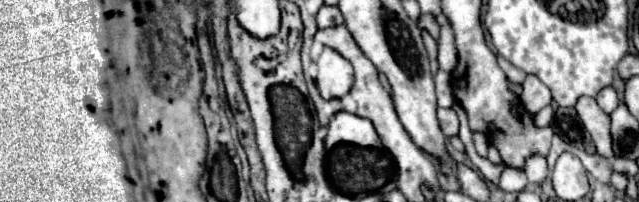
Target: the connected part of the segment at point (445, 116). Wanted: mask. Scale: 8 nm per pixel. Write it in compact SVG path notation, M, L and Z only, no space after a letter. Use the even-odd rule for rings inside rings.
M452 108L450 110L438 110L438 120L440 120L442 132L448 138L458 136L458 116L456 116L456 112Z

